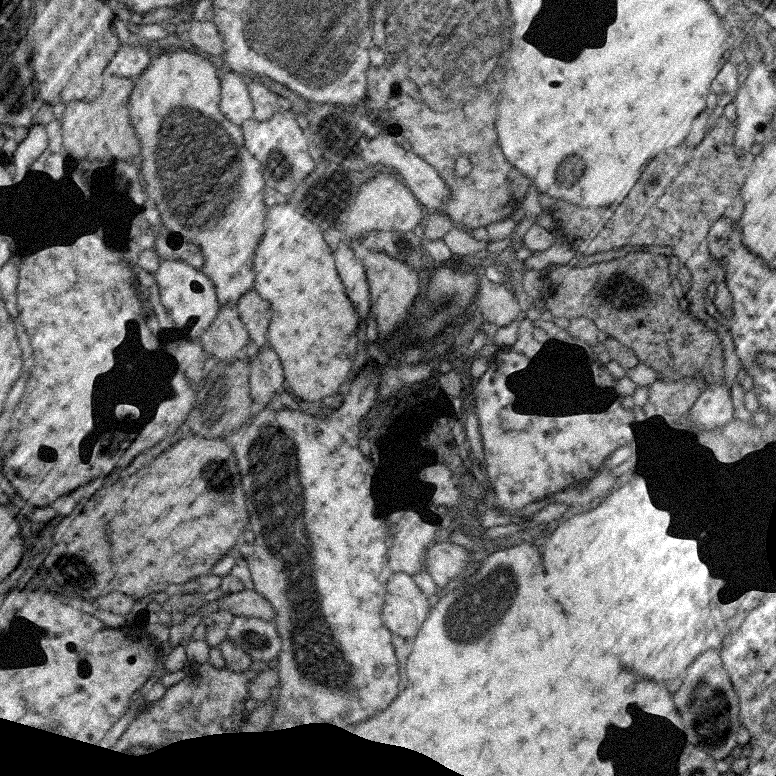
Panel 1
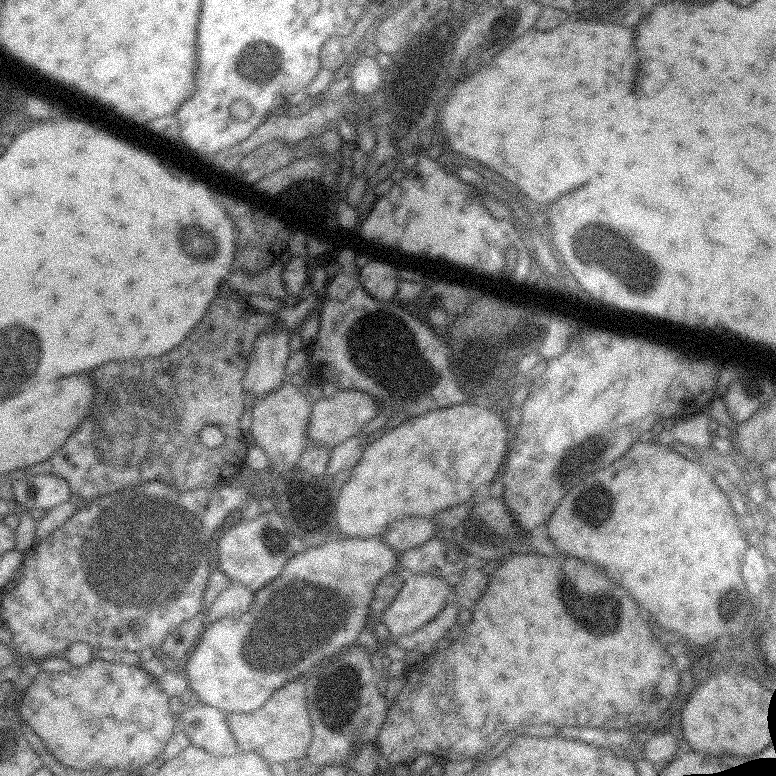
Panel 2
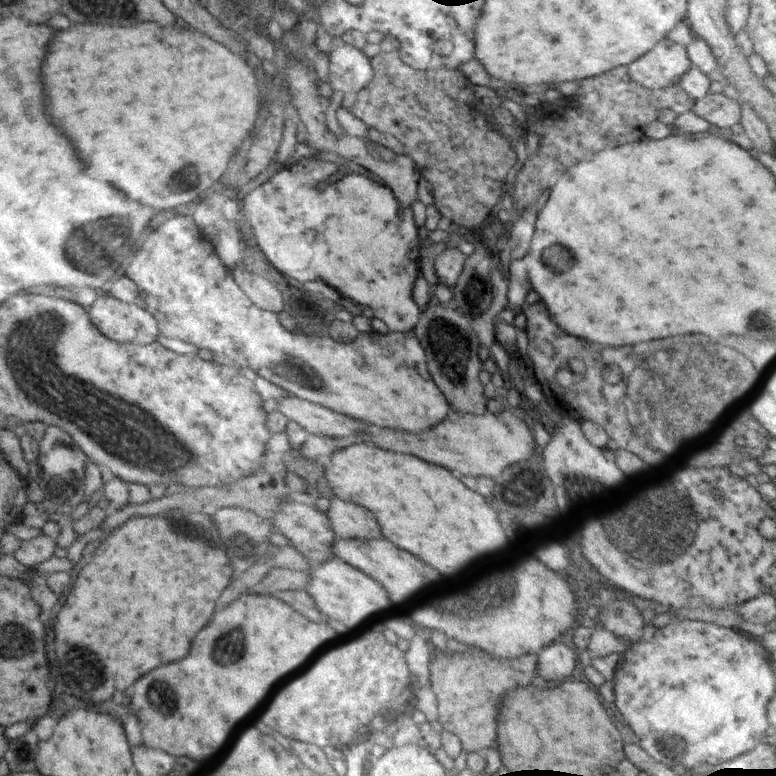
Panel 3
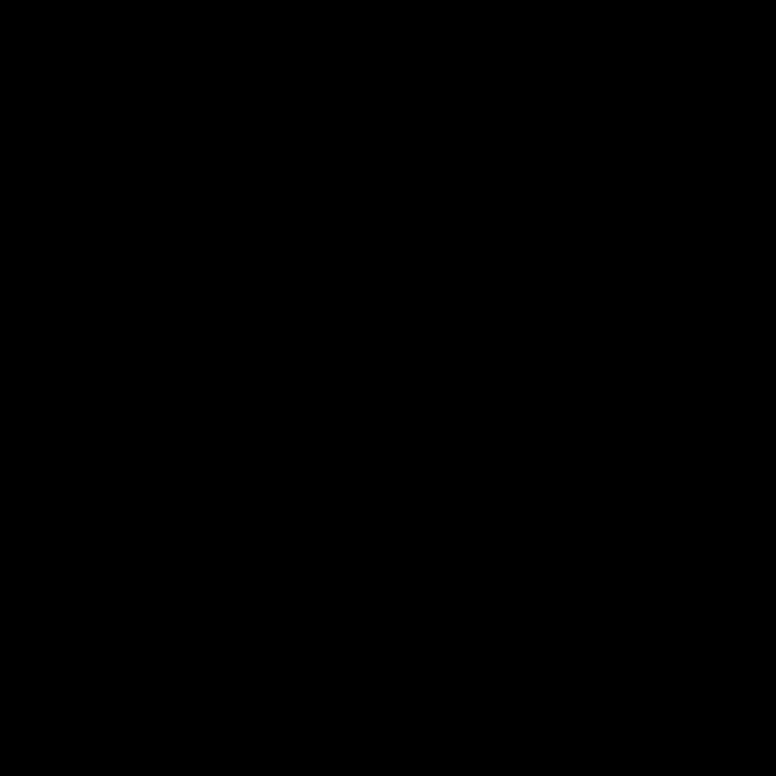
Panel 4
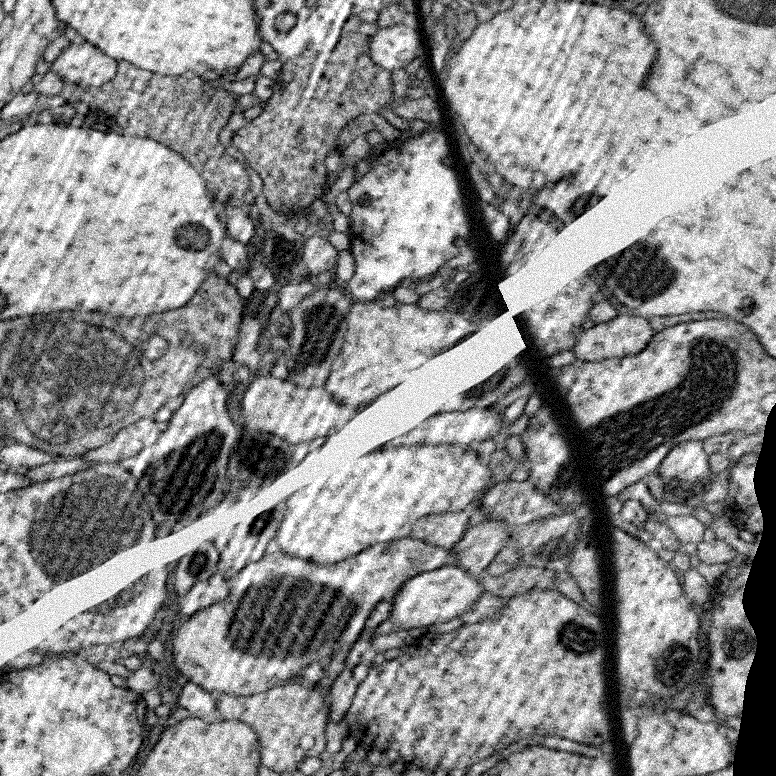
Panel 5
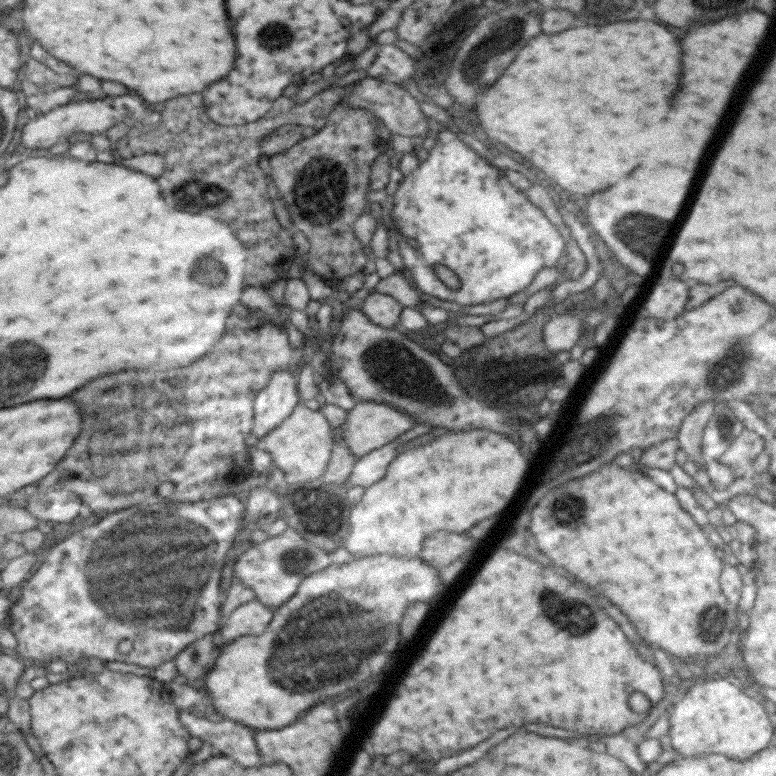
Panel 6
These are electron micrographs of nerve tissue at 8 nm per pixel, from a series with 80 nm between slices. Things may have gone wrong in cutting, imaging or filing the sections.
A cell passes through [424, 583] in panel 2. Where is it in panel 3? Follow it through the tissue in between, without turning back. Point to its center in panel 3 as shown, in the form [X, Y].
[361, 603]

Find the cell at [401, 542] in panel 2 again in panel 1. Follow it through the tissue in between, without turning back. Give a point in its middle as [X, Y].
[255, 313]

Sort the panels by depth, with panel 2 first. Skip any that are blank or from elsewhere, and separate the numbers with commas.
2, 6, 1, 5, 3

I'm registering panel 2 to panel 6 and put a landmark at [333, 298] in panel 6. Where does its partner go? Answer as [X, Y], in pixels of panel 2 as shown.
[326, 272]

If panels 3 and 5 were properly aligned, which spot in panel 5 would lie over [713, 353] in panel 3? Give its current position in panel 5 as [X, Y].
[45, 329]

